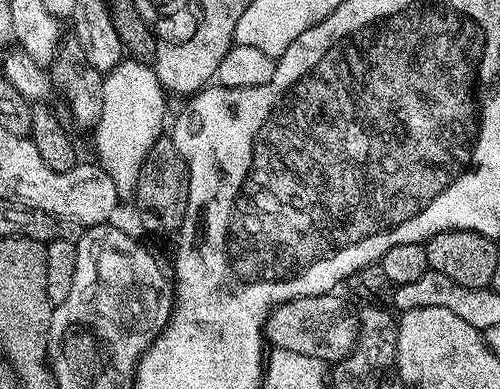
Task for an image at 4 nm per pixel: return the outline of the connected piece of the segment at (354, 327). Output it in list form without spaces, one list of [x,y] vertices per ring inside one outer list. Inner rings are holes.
[[[332,292],[305,296],[274,306],[263,324],[264,339],[274,348],[289,349],[303,356],[315,357],[324,364],[341,361],[355,347],[360,325],[356,311],[347,307],[348,299],[338,298],[337,295]]]

